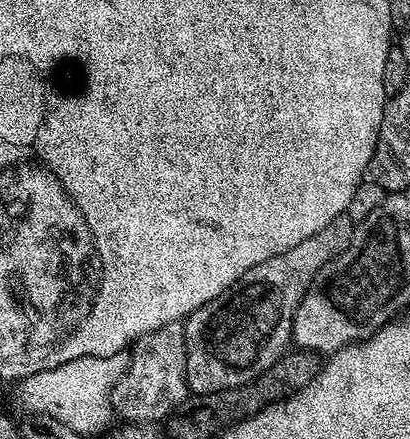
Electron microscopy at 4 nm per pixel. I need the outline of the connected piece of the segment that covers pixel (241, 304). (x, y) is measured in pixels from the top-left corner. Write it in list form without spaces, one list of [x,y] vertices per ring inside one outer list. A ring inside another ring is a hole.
[[[347,214],[328,221],[320,233],[292,245],[288,253],[252,265],[223,295],[191,313],[184,323],[187,388],[194,395],[211,395],[244,385],[287,354],[298,306],[322,268],[349,247],[355,230],[356,224]]]

